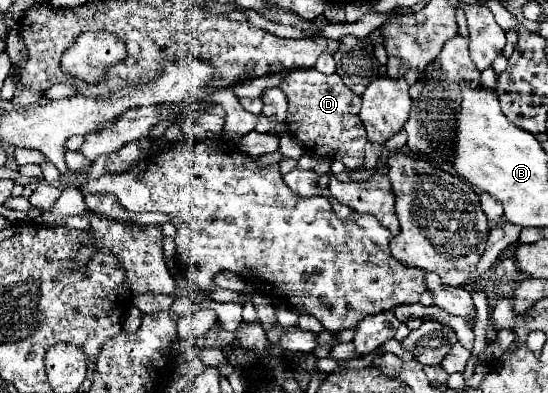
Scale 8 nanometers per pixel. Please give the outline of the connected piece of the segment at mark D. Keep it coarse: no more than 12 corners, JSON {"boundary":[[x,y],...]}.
{"boundary":[[294,69],[278,85],[308,153],[364,163],[360,97],[342,77]]}

